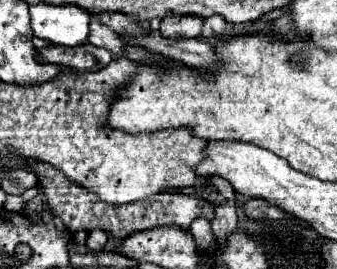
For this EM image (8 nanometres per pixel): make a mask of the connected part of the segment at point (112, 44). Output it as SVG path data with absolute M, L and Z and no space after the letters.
M91 19L89 41L91 41L93 45L99 45L99 47L109 49L115 57L125 55L125 43L123 43L117 35L113 35L113 31L109 31L109 27L101 27L101 25L97 25L95 19Z

